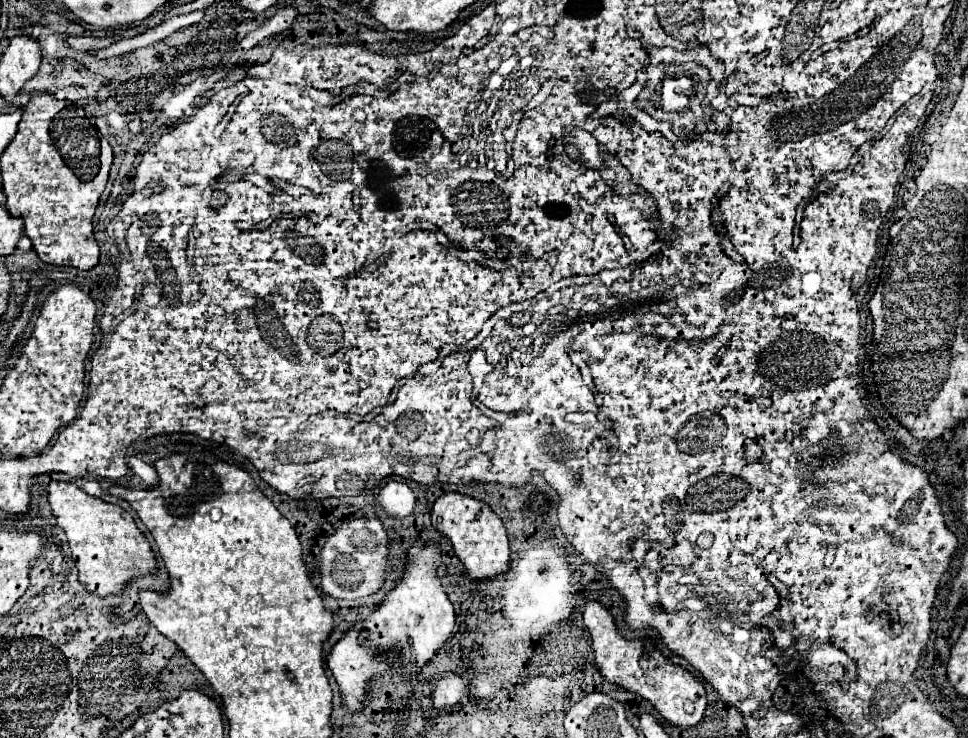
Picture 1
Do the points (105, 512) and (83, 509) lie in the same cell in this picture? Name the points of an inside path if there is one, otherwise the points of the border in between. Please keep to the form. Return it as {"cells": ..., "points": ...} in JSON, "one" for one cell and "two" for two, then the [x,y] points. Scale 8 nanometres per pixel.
{"cells":"one","points":[[95,512]]}

